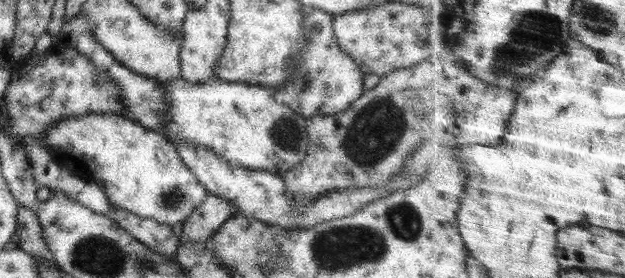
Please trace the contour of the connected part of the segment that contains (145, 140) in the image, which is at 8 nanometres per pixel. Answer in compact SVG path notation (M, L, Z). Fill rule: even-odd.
M116 114L72 116L58 120L51 129L40 134L38 140L59 166L83 178L101 179L105 182L108 199L119 208L169 226L184 223L200 202L206 200L209 191L188 169L176 147L165 135L146 129L135 122Z

